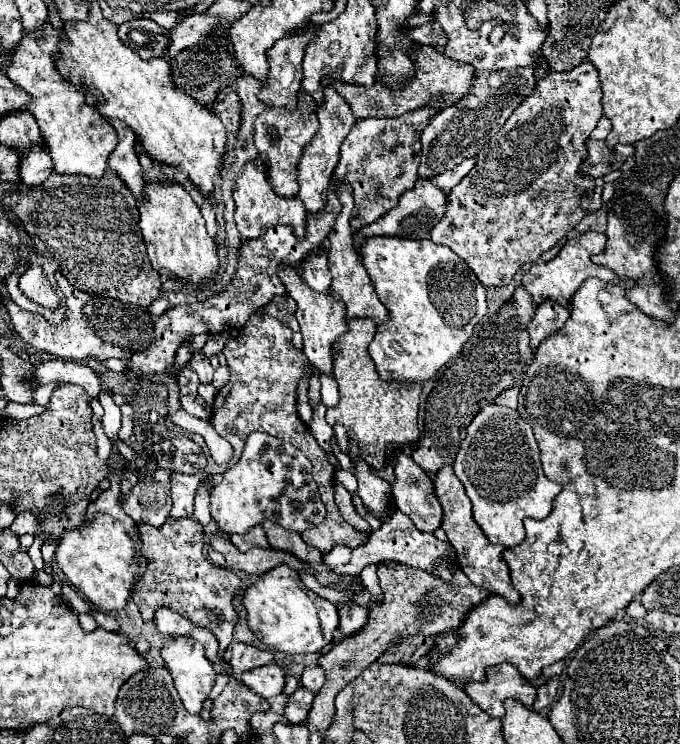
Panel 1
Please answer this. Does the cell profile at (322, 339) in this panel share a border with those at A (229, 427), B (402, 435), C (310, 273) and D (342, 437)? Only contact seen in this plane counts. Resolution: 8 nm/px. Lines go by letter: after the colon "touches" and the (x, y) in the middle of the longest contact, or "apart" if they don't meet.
A: touches (310, 362)
B: touches (332, 347)
C: touches (310, 287)
D: apart

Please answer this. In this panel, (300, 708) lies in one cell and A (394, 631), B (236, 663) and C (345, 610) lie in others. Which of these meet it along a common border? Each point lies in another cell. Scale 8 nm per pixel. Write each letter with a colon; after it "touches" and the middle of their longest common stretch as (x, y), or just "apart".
A: touches (310, 708)
B: apart
C: apart

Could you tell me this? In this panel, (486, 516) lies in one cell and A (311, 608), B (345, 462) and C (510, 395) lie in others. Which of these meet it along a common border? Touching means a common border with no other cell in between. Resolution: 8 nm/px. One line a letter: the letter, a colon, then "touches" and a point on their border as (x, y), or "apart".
A: apart
B: apart
C: touches (504, 406)

